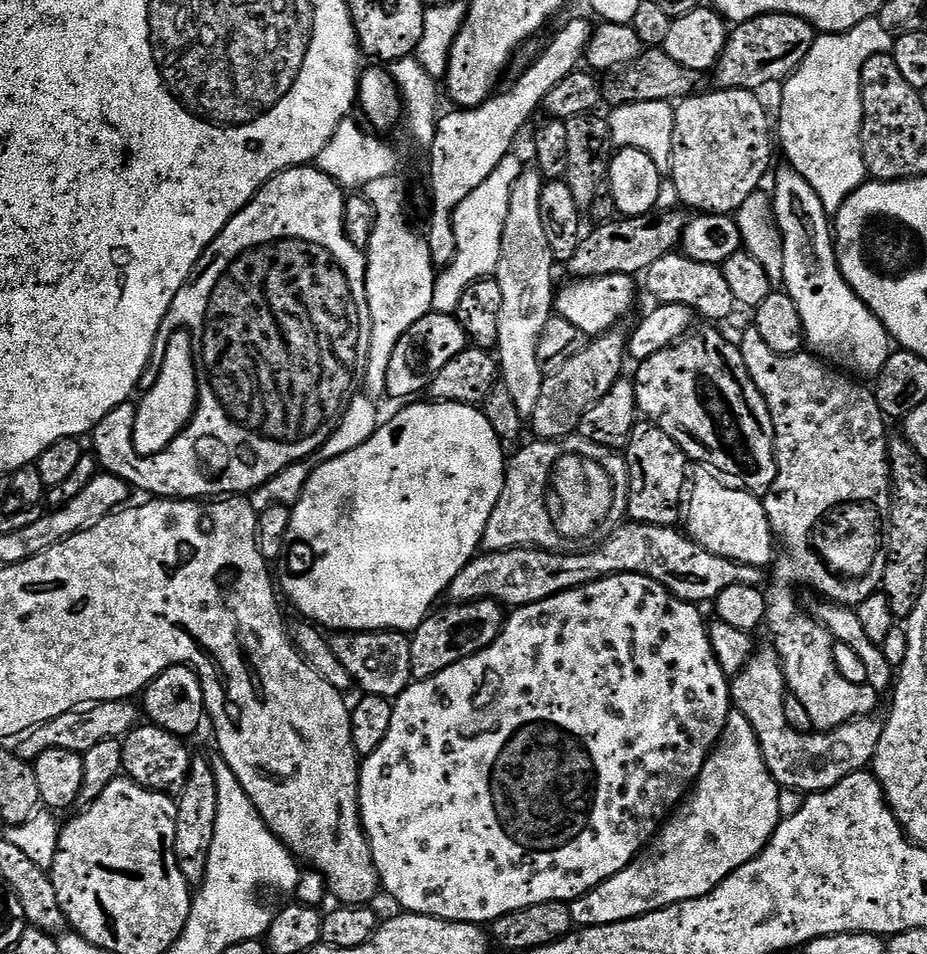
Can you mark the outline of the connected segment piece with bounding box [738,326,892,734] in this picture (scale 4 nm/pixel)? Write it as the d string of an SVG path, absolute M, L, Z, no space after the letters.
M748 326L744 337L738 340L738 347L754 386L758 386L762 398L766 398L776 435L776 477L772 488L763 493L762 499L772 535L779 543L780 540L784 543L784 557L775 561L776 573L773 576L771 573L766 588L766 629L776 643L774 651L784 669L787 691L802 702L817 733L832 734L837 731L835 728L870 715L882 696L867 683L846 682L846 678L838 674L832 635L808 615L802 604L800 608L792 587L805 584L816 591L817 597L831 600L834 604L855 606L870 598L870 594L883 585L888 561L888 519L892 509L892 471L888 465L890 432L884 429L886 417L878 406L875 391L871 387L863 388L860 385L863 383L857 382L851 375L818 362L812 354L783 356L770 350L754 326Z

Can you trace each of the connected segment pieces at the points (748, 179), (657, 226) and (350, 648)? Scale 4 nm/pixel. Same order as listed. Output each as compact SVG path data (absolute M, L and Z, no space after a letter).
M720 88L716 92L701 91L694 96L685 96L675 105L676 117L674 118L674 150L672 151L672 171L670 179L676 189L674 195L685 209L693 208L693 213L707 214L710 216L732 216L742 206L742 202L746 202L746 198L750 198L750 194L754 194L763 184L764 175L773 167L772 164L772 144L774 148L774 128L768 125L768 112L764 109L764 104L759 100L755 91L747 88Z
M683 211L656 212L646 216L630 216L615 218L609 224L596 228L592 233L581 239L580 245L571 260L567 261L569 268L576 278L591 278L593 276L609 276L610 274L626 274L635 277L636 272L647 273L658 258L667 252L677 251L684 227L688 225L689 217Z
M395 630L383 632L337 632L331 637L334 655L346 666L353 685L366 696L395 701L413 683L410 666L411 639Z

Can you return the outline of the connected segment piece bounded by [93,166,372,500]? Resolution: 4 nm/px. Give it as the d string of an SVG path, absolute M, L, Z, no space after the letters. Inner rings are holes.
M301 166L298 168L287 168L286 171L280 172L274 178L270 178L266 183L264 183L259 190L256 191L256 197L251 200L251 202L241 210L240 213L237 214L234 218L230 218L230 222L227 224L224 229L219 232L218 235L214 238L214 242L205 250L202 254L202 258L196 265L194 266L194 270L192 271L192 277L189 278L185 284L181 284L179 290L173 295L172 304L169 308L166 309L164 314L164 321L160 323L157 327L157 333L154 344L154 353L161 354L164 353L167 349L169 349L170 344L172 344L172 338L177 336L177 334L184 334L187 336L192 336L192 348L195 352L195 361L196 361L196 373L199 376L199 400L196 403L195 412L192 415L192 419L187 424L186 429L180 436L174 438L172 442L170 442L168 448L162 450L160 453L154 454L152 457L140 457L136 452L136 445L134 443L134 437L136 435L136 412L137 405L135 403L129 402L127 404L119 404L118 407L110 414L106 414L106 418L102 418L102 422L98 425L94 431L94 446L96 447L96 451L94 453L99 467L106 472L114 473L118 478L122 478L126 483L129 484L133 489L141 488L144 492L149 492L147 495L152 498L163 498L166 500L200 500L201 498L220 498L225 494L251 494L255 488L258 486L262 486L266 482L270 482L270 478L274 478L274 474L278 474L282 470L286 470L286 466L290 466L291 464L296 464L299 460L308 460L309 458L315 457L317 453L320 451L320 447L324 445L327 440L332 437L332 432L338 426L338 422L340 421L340 414L344 411L350 397L353 395L354 389L352 387L357 387L358 381L363 377L364 371L366 370L366 358L370 354L370 326L372 323L370 322L370 306L368 305L368 295L366 294L366 270L368 269L368 262L365 256L365 253L362 251L361 245L360 248L355 244L354 241L348 237L348 232L344 229L344 196L346 196L345 189L341 188L339 184L334 182L334 178L330 178L326 175L323 170L315 166ZM268 304L276 304L276 316L280 320L288 319L288 324L292 327L292 332L296 336L300 336L294 342L294 344L264 344L264 327L268 324ZM324 308L328 312L332 312L332 320L320 320L324 316ZM312 324L312 328L316 332L332 332L332 341L325 343L323 345L326 350L326 354L324 355L324 360L316 360L315 364L322 364L321 367L316 367L316 372L314 374L304 374L304 346L309 344L310 340L308 336L304 336L308 332L308 327ZM320 376L330 376L332 380L330 380L330 384L326 382L318 382L320 380Z

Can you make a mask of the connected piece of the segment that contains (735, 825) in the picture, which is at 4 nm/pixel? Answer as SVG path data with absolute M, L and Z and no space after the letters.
M729 711L724 733L704 761L700 776L690 789L690 795L663 821L662 827L636 859L618 874L602 881L597 888L591 888L585 896L578 896L571 901L573 925L593 928L617 924L710 894L710 890L734 874L734 870L754 860L768 845L768 840L782 819L778 810L780 790L780 785L766 766L766 758L762 758L762 746L754 734L754 726L750 726L746 714Z

